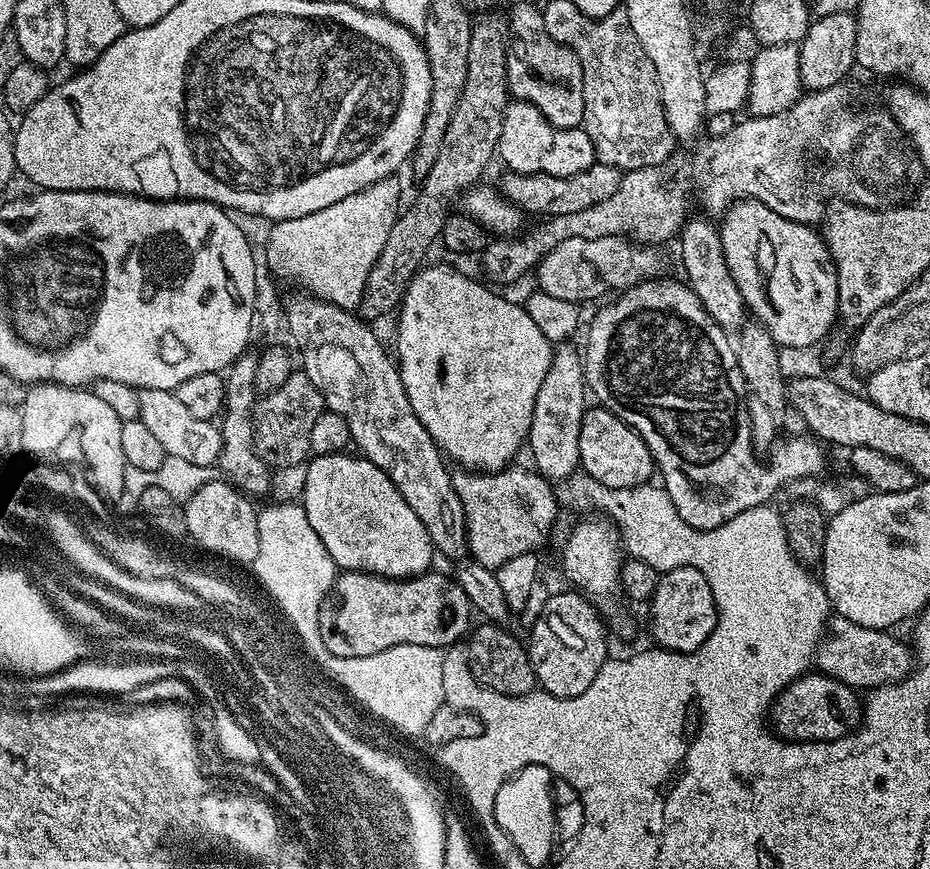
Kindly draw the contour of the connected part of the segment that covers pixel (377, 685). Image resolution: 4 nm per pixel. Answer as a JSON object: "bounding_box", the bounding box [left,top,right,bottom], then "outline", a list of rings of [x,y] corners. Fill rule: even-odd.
{"bounding_box":[336,643,445,737],"outline":[[[418,643],[394,646],[373,656],[356,658],[356,664],[348,664],[348,658],[336,660],[336,679],[344,676],[344,690],[351,690],[375,707],[385,725],[393,724],[400,732],[418,737],[427,730],[427,724],[441,704],[445,703],[443,690],[443,660],[445,649],[427,648]]]}

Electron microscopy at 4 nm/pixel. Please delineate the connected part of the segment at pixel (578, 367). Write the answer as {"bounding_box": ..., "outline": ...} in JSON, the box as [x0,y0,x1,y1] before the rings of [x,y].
{"bounding_box":[526,342,590,482],"outline":[[[564,342],[555,349],[552,368],[546,374],[542,390],[538,390],[538,398],[534,402],[534,414],[526,441],[527,451],[532,451],[531,463],[535,471],[549,482],[562,481],[580,468],[578,434],[582,431],[584,409],[589,407],[590,400],[586,395],[584,358],[581,349],[573,344]]]}

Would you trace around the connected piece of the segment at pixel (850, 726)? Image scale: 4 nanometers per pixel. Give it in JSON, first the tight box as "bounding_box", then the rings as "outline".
{"bounding_box":[771,670,862,741],"outline":[[[819,670],[809,671],[781,688],[780,695],[773,699],[771,727],[775,735],[791,741],[837,740],[860,726],[862,700],[856,696],[859,696],[857,689],[850,685],[839,683]]]}

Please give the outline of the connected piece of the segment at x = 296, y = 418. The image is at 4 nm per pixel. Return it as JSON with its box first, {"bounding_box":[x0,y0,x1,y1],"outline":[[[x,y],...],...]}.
{"bounding_box":[252,370,325,470],"outline":[[[303,370],[292,371],[290,378],[286,378],[286,382],[278,386],[278,390],[263,393],[257,399],[252,421],[256,424],[256,450],[260,457],[280,470],[295,464],[304,464],[312,452],[310,434],[325,410],[324,399],[318,386],[310,382]]]}

